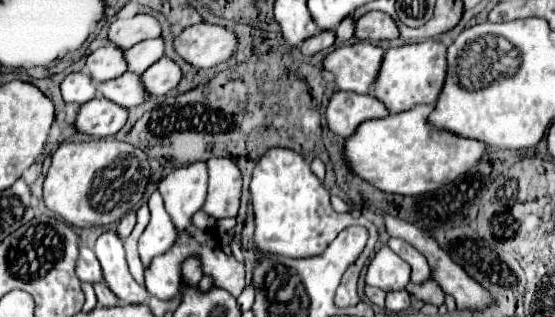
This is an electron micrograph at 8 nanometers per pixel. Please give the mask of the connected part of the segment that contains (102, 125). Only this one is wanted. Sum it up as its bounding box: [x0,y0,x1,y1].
[76,97,128,137]

